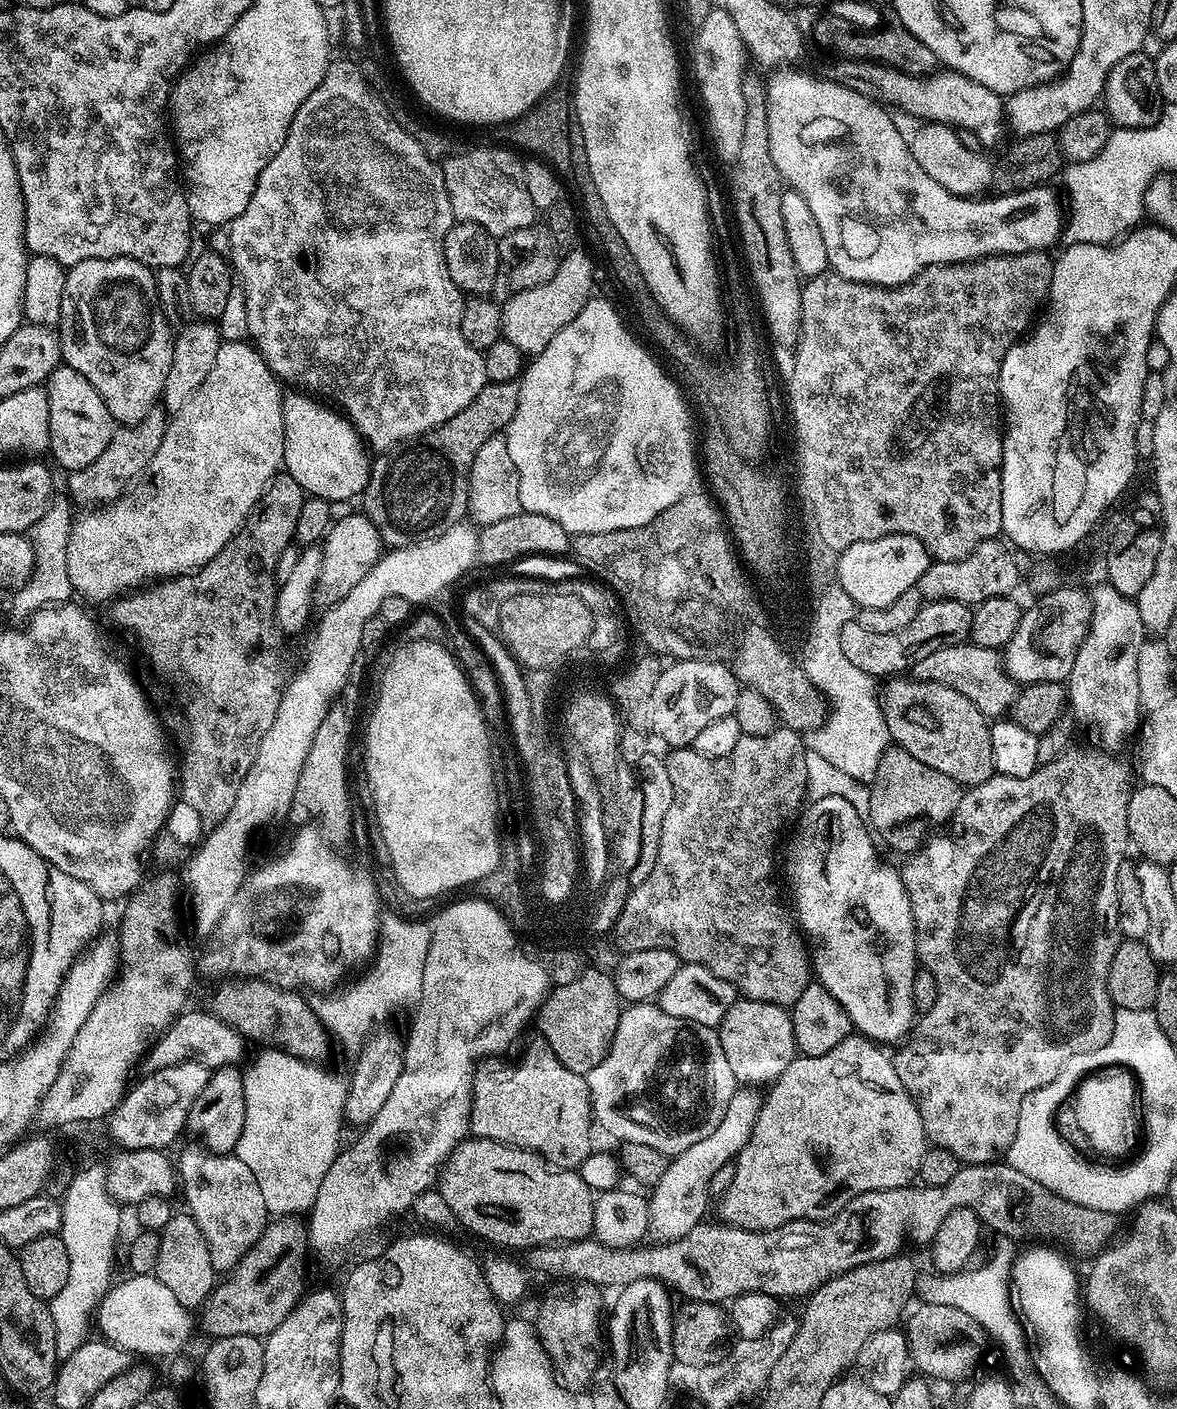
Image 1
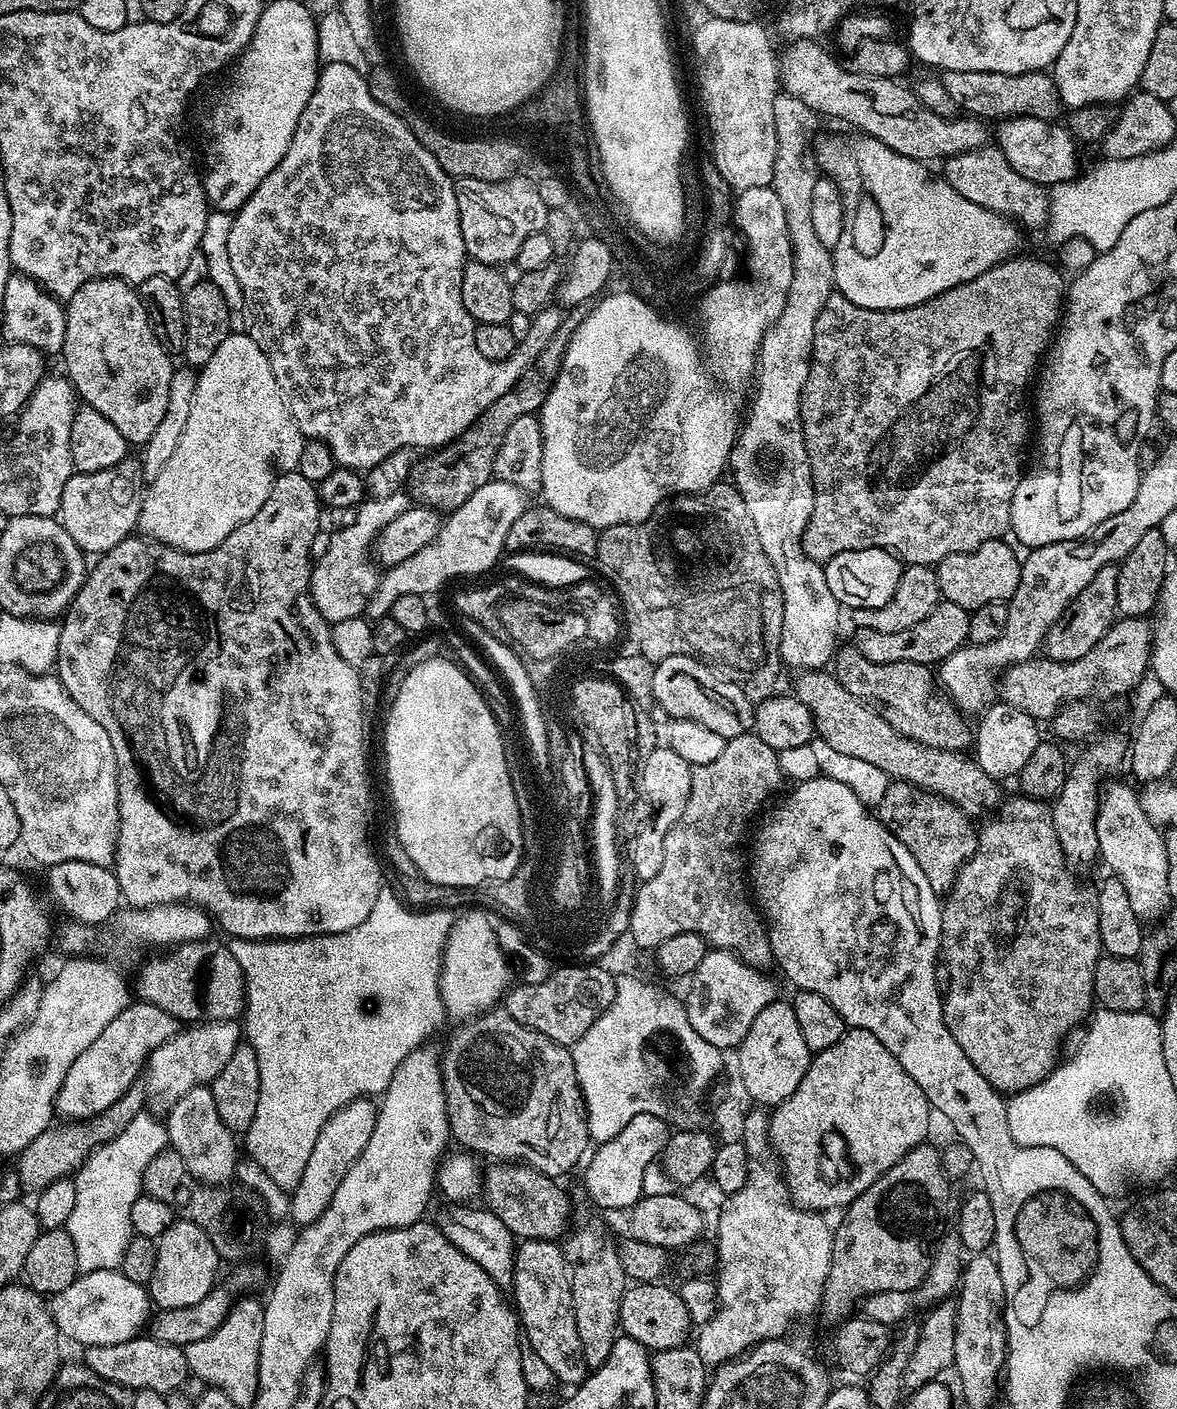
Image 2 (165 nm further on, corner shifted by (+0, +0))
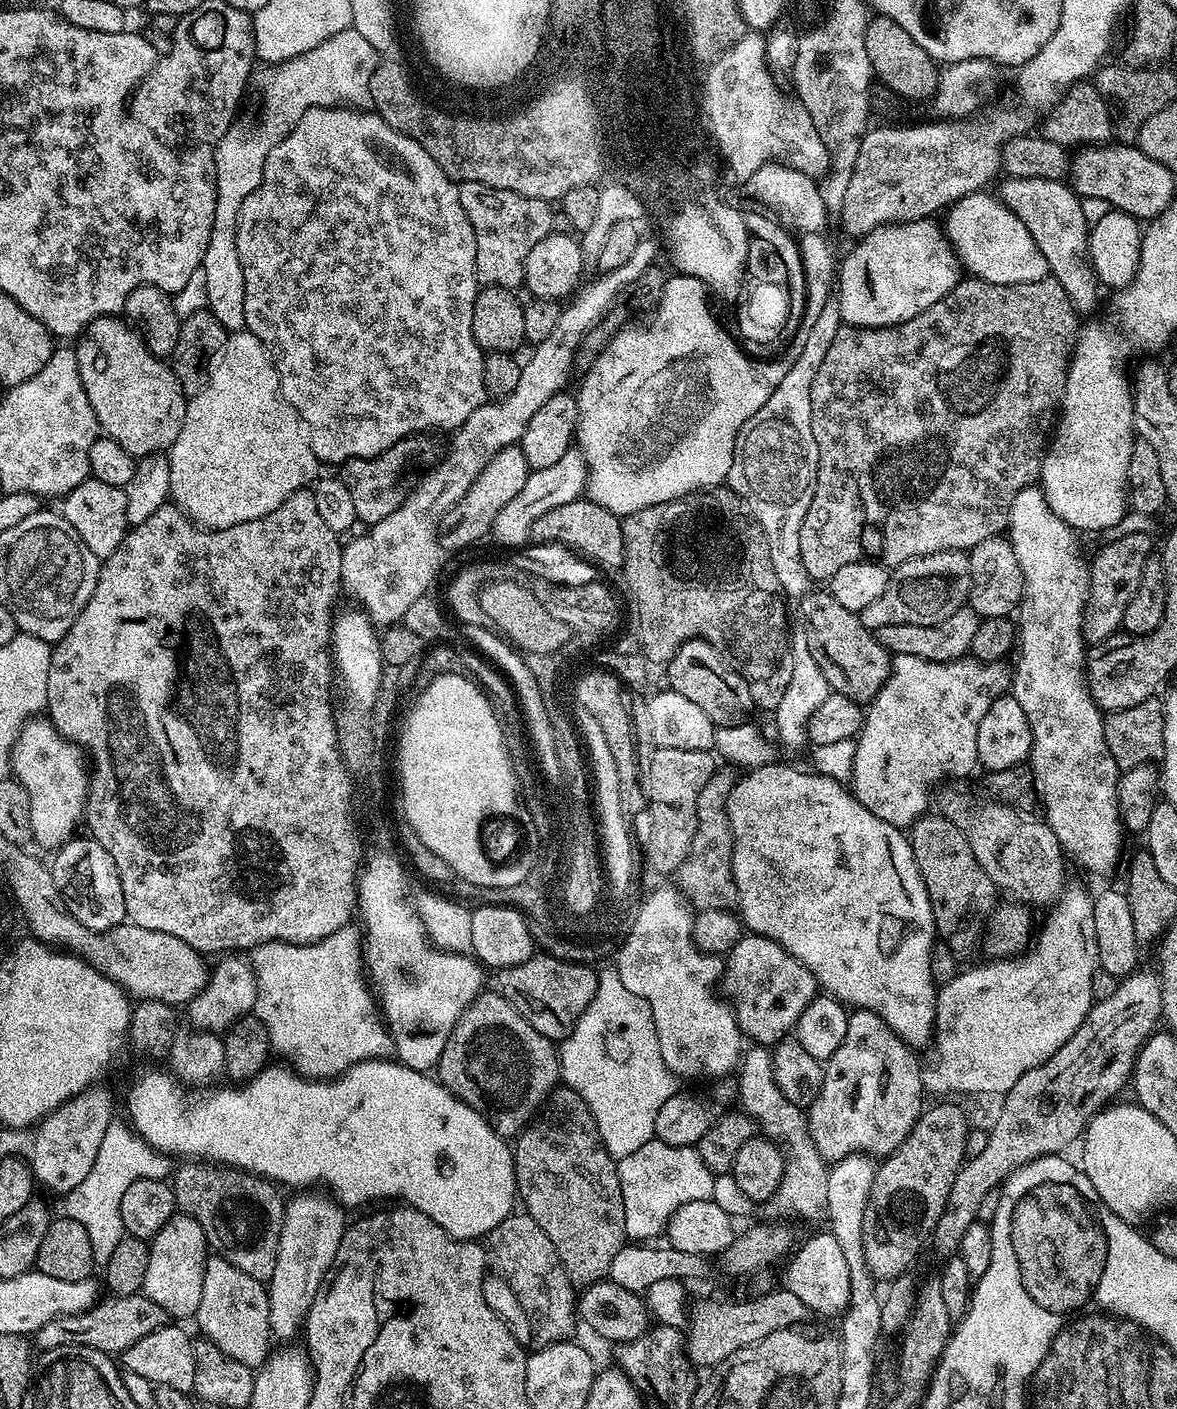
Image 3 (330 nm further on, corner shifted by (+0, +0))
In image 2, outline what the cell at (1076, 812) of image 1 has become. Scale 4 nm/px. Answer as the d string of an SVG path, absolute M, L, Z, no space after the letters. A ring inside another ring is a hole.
M1016 794L1013 800L1007 800L1005 799L999 805L1000 817L990 821L985 828L979 829L976 852L960 867L952 889L946 894L946 899L940 910L942 914L940 956L950 972L950 986L947 992L943 993L942 999L944 1021L950 1034L954 1034L954 1042L958 1042L958 1046L962 1046L966 1058L970 1058L970 1062L978 1070L978 1074L982 1074L982 1078L986 1078L986 1082L990 1082L990 1086L996 1088L998 1093L1019 1094L1034 1087L1052 1073L1053 1068L1057 1067L1058 1061L1061 1059L1060 1043L1063 1042L1064 1035L1071 1028L1078 1027L1084 1019L1084 1023L1089 1019L1094 1008L1095 966L1102 957L1102 949L1100 947L1096 888L1093 885L1076 884L1075 878L1068 873L1070 865L1064 859L1064 851L1052 825L1049 805L1043 800L1033 800L1031 796L1023 794Z

